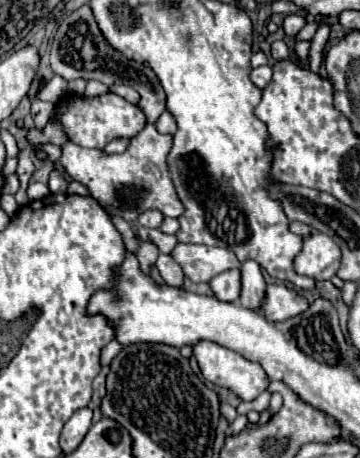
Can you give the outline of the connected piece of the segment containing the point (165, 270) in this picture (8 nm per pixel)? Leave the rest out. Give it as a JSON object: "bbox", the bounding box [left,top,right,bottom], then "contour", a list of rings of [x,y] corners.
{"bbox":[156,256,184,288],"contour":[[[160,256],[158,262],[156,262],[156,268],[160,272],[160,276],[164,278],[164,282],[168,286],[174,286],[174,288],[182,288],[182,282],[184,282],[184,272],[180,270],[180,266],[174,262],[172,256]]]}

